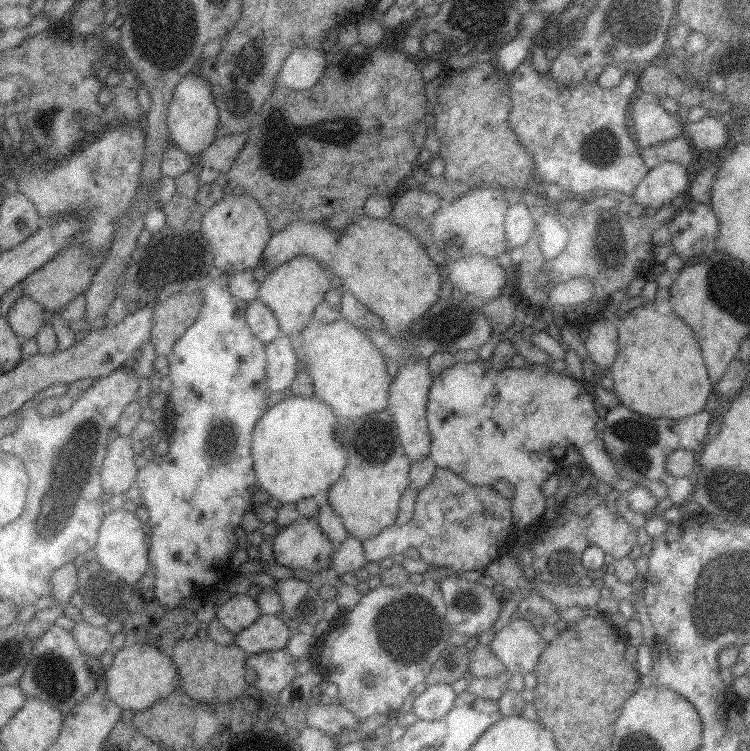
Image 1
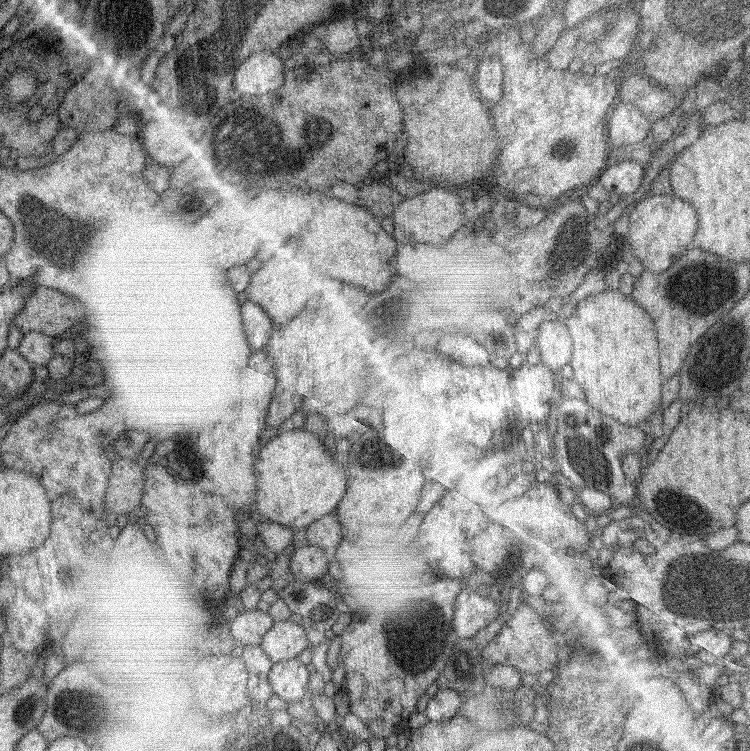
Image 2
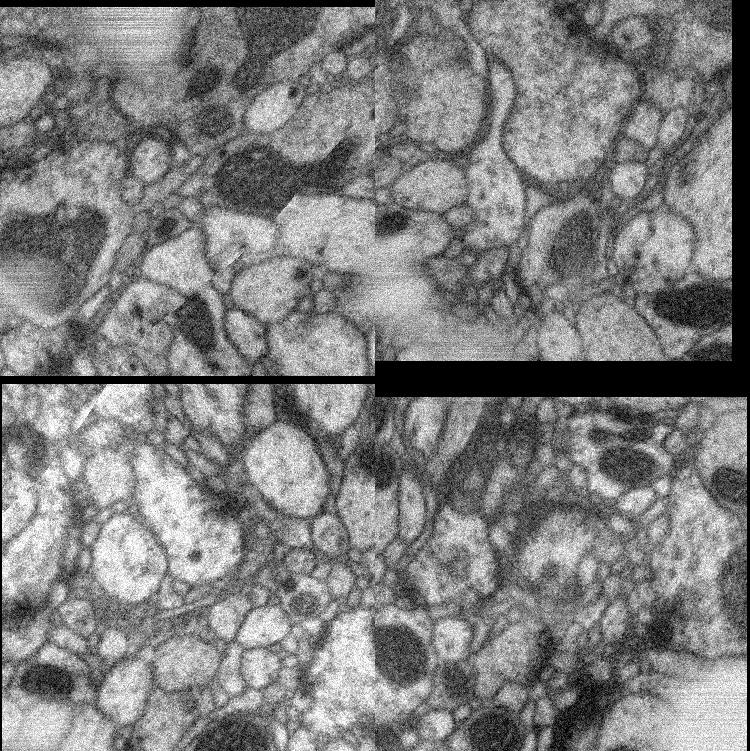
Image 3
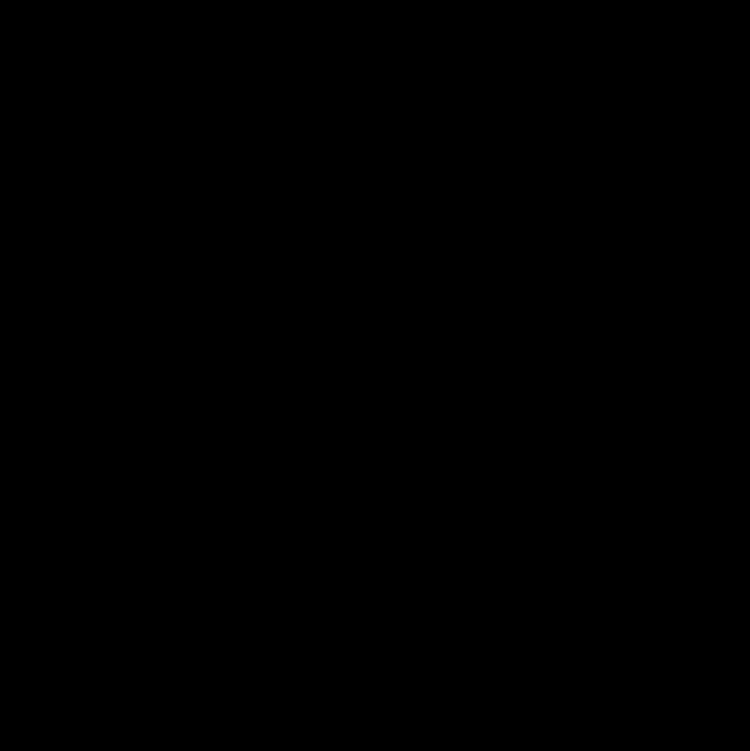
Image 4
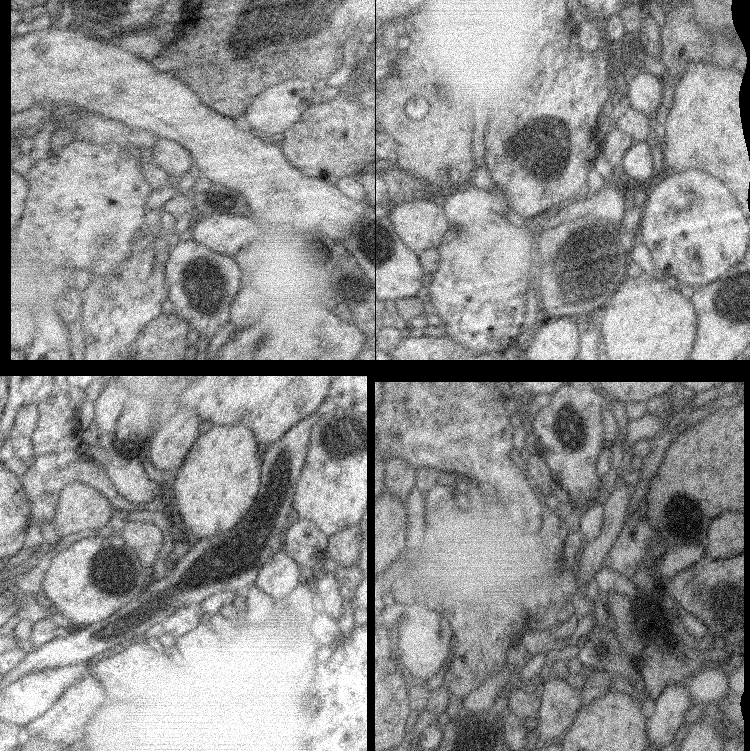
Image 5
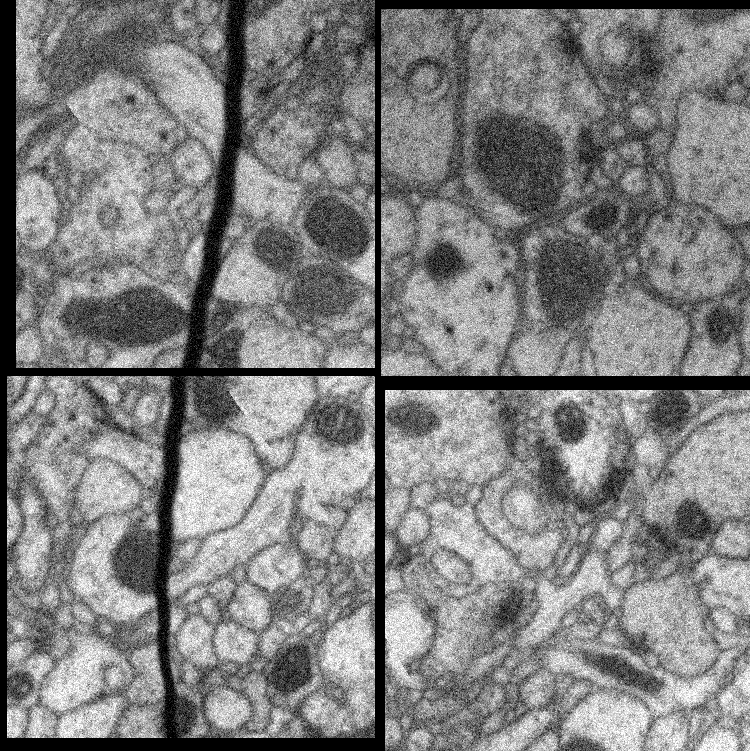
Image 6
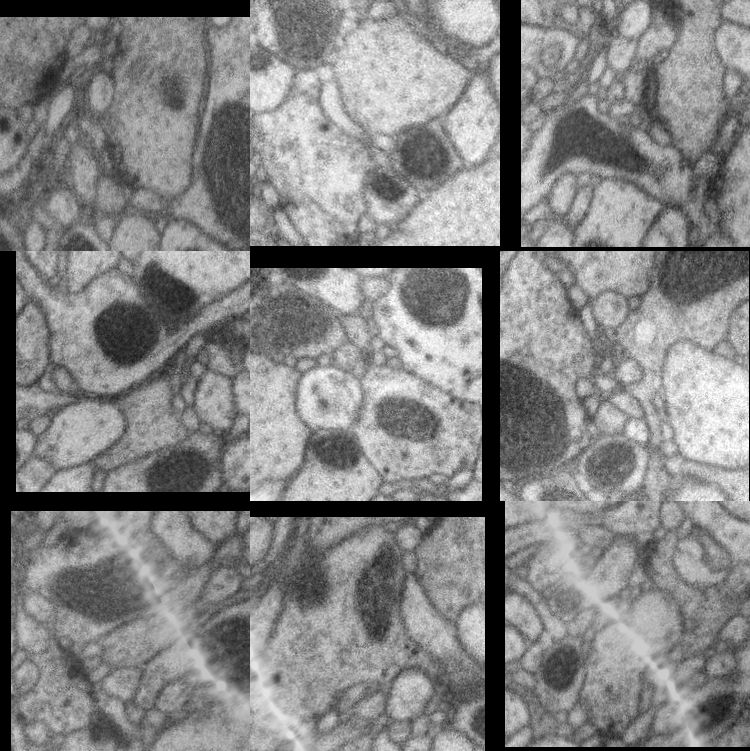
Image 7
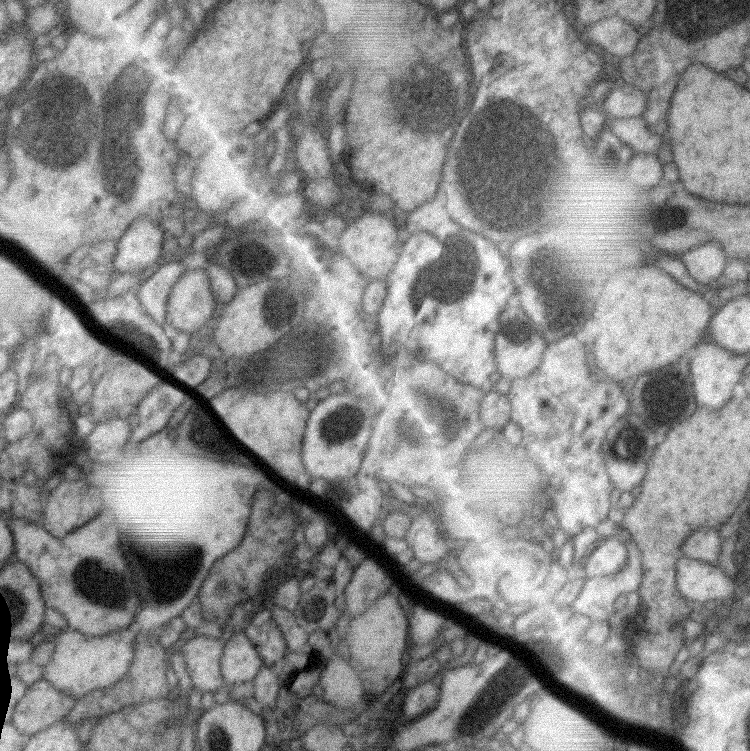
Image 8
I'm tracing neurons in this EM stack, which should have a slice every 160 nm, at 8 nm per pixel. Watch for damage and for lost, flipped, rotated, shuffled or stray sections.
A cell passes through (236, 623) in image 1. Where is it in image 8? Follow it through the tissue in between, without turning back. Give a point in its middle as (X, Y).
(205, 656)

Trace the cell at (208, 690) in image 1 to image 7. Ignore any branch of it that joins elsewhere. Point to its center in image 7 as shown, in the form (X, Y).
(154, 428)

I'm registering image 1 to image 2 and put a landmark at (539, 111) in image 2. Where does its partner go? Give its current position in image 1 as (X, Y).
(557, 109)

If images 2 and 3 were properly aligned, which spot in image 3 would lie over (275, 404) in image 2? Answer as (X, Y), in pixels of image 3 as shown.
(273, 388)

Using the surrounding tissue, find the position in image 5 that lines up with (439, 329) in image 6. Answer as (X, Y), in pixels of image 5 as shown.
(451, 320)

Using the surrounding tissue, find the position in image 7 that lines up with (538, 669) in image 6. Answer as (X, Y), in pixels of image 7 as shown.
(564, 162)

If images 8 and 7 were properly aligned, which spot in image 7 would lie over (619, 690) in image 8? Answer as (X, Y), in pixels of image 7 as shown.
(653, 168)

